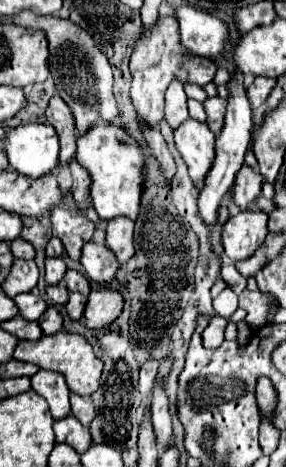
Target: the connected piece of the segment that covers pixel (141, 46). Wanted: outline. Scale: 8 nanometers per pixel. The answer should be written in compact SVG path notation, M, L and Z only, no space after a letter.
M173 16L157 20L149 30L139 34L139 40L133 46L131 54L131 74L133 74L133 86L131 86L131 100L137 110L137 116L145 120L149 126L157 126L163 118L163 104L165 104L165 92L167 86L173 80L179 80L181 84L197 84L205 86L215 76L215 62L209 62L205 58L199 58L191 54L183 44L181 36L177 32L177 20Z

